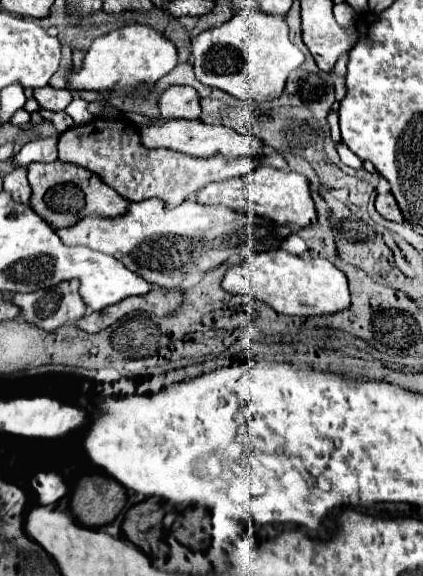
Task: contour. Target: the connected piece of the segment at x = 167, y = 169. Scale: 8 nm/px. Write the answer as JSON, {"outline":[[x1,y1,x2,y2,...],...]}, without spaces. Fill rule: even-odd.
{"outline":[[95,117,87,125,75,125,65,133,61,133,59,159,97,173,109,187,113,187,125,199,143,201,143,199,159,197,167,203,167,207,175,207,183,203,191,193,203,189,211,181,223,181,239,175,247,175,261,163,283,171,289,169,285,157,275,149,267,149,261,161,255,161,253,157,223,159,219,155,209,159,193,159,171,149,147,149,141,145,141,135,137,127,133,127,129,121,107,119,107,117]]}

